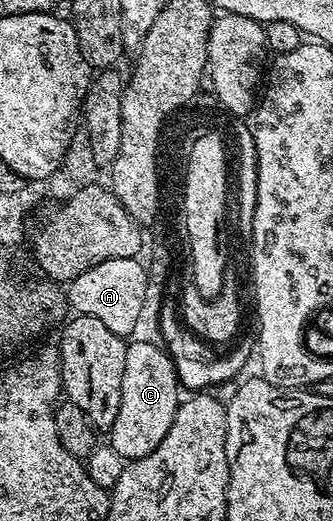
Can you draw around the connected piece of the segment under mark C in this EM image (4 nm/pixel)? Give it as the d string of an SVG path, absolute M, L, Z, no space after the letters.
M130 342L125 348L125 360L123 361L123 393L119 401L119 417L115 417L112 427L108 428L108 446L119 453L127 461L147 457L155 449L159 449L159 441L167 437L167 429L171 429L171 421L175 421L175 413L179 402L179 382L176 367L172 358L163 346L147 344L146 342Z

